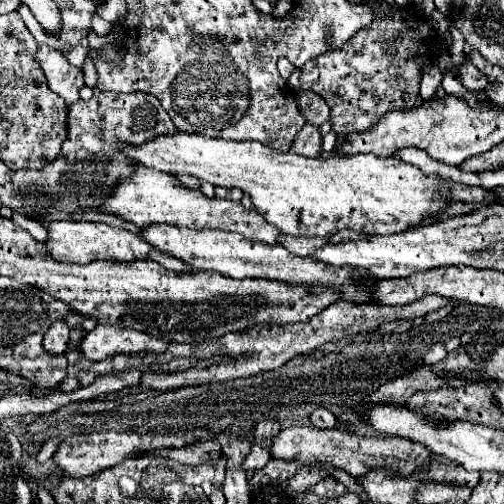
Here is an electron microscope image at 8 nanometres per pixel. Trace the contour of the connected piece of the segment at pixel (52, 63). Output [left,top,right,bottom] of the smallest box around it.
[36,45,84,105]

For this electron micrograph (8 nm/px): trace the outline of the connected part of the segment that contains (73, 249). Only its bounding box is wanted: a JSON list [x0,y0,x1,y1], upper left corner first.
[46,221,192,271]

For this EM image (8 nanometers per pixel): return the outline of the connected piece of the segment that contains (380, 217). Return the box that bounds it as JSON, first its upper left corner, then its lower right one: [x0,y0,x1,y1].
[120,131,492,237]

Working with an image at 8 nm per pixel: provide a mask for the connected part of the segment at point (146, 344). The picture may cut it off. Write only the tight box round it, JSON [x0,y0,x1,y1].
[80,325,168,361]

